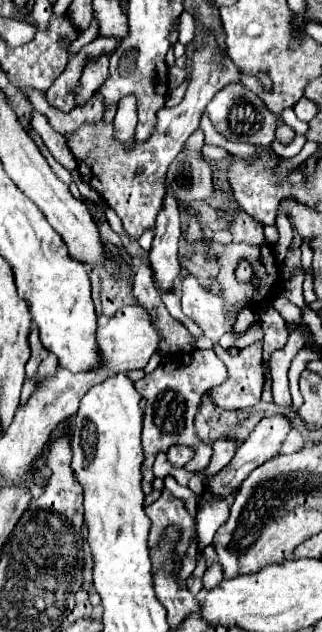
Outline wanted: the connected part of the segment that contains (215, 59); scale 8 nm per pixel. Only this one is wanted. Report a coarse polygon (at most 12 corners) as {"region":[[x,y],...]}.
{"region":[[196,21],[184,101],[126,147],[114,123],[66,145],[84,183],[138,241],[154,229],[166,171],[208,101],[240,67]]}

